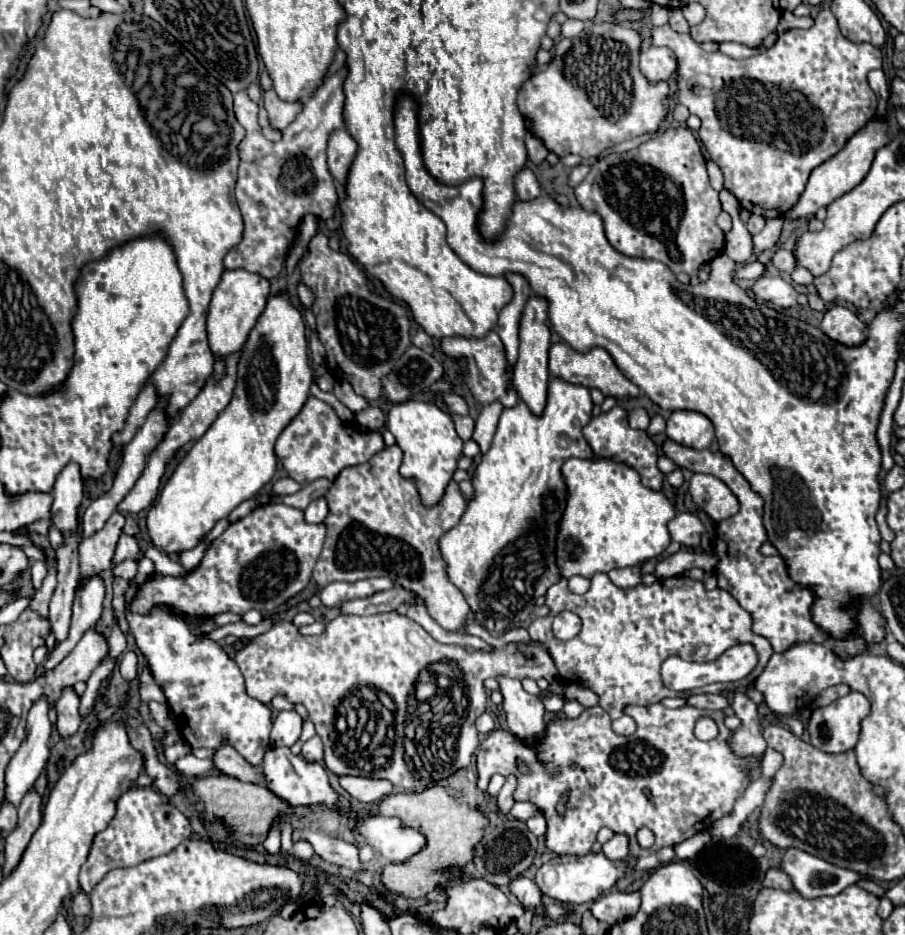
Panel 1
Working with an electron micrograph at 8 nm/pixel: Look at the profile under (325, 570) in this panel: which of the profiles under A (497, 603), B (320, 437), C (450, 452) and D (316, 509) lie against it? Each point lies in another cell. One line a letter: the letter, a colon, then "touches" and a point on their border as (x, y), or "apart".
A: touches (444, 562)
B: touches (357, 464)
C: touches (416, 481)
D: touches (328, 509)

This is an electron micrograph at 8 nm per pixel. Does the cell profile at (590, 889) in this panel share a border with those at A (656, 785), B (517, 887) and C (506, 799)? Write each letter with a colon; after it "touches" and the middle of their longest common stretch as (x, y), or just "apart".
A: touches (574, 855)
B: touches (538, 888)
C: apart

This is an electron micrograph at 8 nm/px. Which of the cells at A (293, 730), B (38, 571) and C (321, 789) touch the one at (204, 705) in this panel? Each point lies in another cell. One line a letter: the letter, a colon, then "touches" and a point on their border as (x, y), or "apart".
A: touches (270, 731)
B: apart
C: touches (263, 758)

